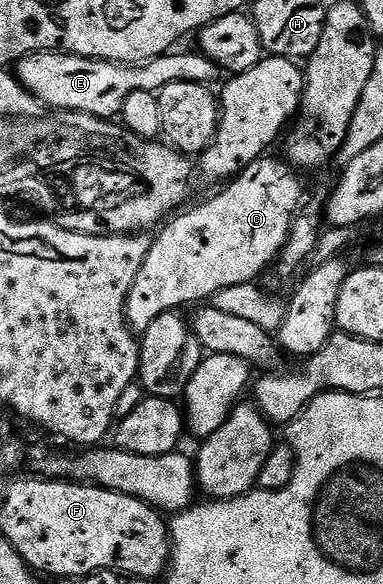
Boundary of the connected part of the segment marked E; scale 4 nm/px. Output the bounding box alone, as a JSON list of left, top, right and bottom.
[16,49,220,120]

